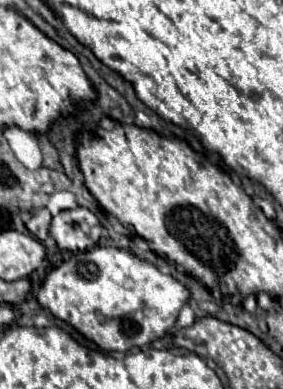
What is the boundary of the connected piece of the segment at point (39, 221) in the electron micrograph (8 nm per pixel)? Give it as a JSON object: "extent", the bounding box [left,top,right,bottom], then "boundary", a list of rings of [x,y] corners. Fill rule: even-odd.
{"extent":[26,208,52,242],"boundary":[[[40,208],[40,210],[26,222],[26,228],[30,230],[32,236],[36,236],[40,242],[44,242],[44,240],[50,236],[50,234],[48,234],[50,220],[52,220],[52,216],[50,216],[48,208]]]}

